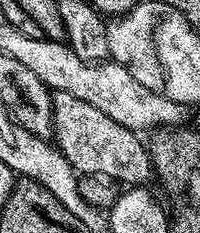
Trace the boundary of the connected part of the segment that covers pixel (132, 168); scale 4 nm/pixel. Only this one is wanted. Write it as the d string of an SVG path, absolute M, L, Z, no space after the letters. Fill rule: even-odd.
M61 91L52 92L52 129L55 146L80 175L106 173L106 177L121 185L144 185L148 178L153 178L152 158L148 155L145 140L79 97Z

